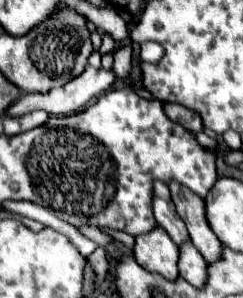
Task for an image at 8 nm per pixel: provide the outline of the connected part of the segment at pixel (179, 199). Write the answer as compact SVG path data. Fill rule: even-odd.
M176 182L170 184L170 192L172 192L172 200L176 204L178 214L190 232L192 244L198 248L198 252L204 256L204 260L208 264L220 260L222 258L222 242L212 232L212 228L206 220L204 200L198 198L196 194L192 194L190 190L186 190L184 186L176 186Z

